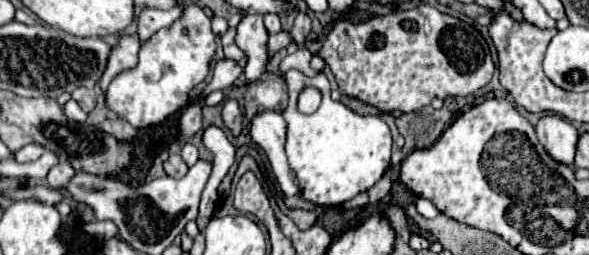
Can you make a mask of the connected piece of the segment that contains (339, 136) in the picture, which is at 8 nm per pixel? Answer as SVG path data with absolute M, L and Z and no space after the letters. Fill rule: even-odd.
M299 70L285 74L289 86L289 106L283 112L287 120L287 158L299 180L301 196L317 206L339 206L353 196L369 190L391 164L391 132L379 116L355 114L341 102L331 100L331 86L325 74L313 78ZM313 86L321 90L323 102L317 112L305 116L297 110L297 98L303 88Z

